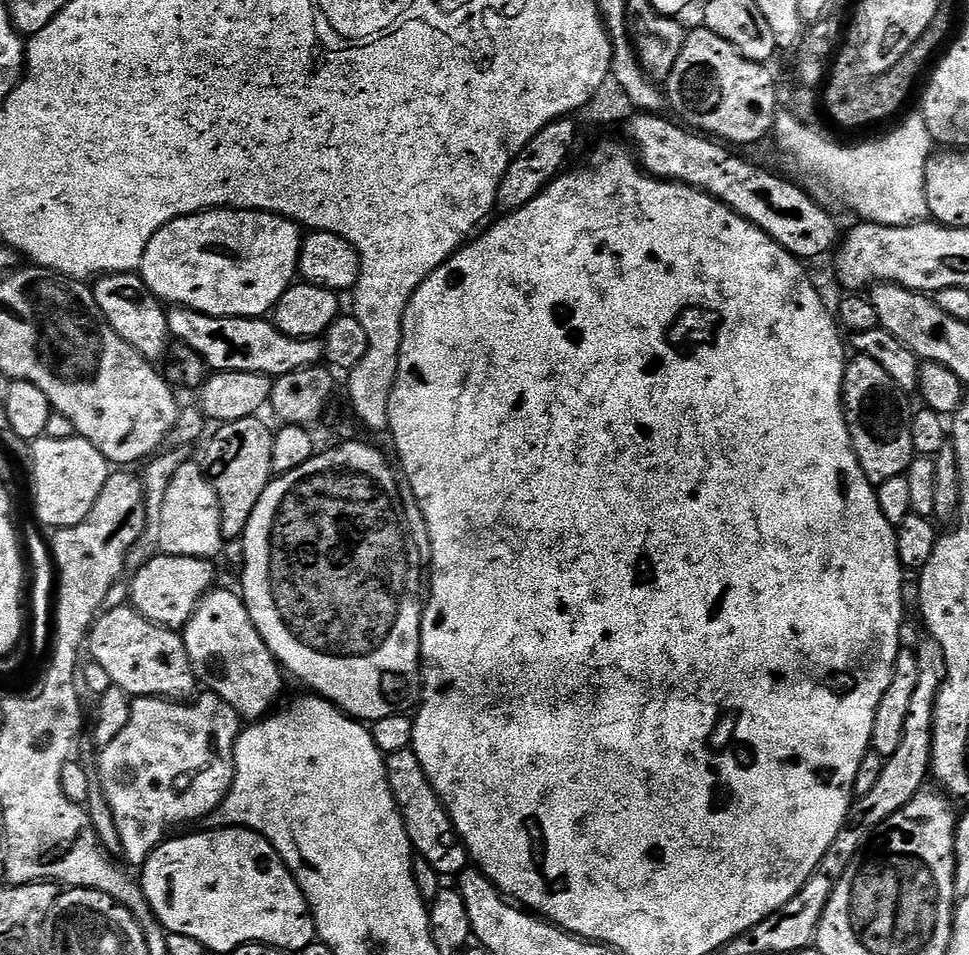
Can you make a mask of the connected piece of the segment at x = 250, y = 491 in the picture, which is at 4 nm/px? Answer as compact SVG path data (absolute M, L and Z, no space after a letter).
M256 416L220 424L217 429L216 433L215 431L211 433L212 441L211 436L207 441L208 449L204 452L202 464L221 504L221 530L224 539L239 540L250 522L250 514L254 514L254 506L258 506L258 498L262 498L266 486L274 478L272 471L274 432Z

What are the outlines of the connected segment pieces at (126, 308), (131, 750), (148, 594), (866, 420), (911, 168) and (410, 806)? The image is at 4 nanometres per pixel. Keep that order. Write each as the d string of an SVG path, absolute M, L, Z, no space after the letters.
M115 272L109 276L101 276L91 285L94 302L98 310L106 318L106 322L138 354L148 360L160 362L164 351L170 345L168 335L168 313L165 305L144 284L144 279L136 272Z
M200 694L191 702L177 702L166 700L159 696L141 696L133 699L130 710L130 722L126 722L122 734L114 738L114 742L103 745L100 751L100 776L98 783L106 794L106 802L110 806L110 814L114 814L114 826L118 826L118 838L120 839L120 852L128 855L128 860L136 866L143 866L148 860L148 856L163 844L169 835L168 828L176 828L179 824L192 824L195 820L200 820L203 816L208 816L217 811L220 803L226 798L230 786L236 777L236 739L242 731L242 718L238 715L222 698L211 694Z
M163 554L153 556L151 560L135 569L134 574L136 574L136 577L132 580L131 607L145 616L151 624L160 624L163 628L173 630L183 629L184 625L190 622L190 618L201 600L213 591L215 584L212 583L216 580L214 565L216 564L211 559L202 557L165 556Z
M856 354L845 363L844 417L858 462L873 486L895 476L905 475L912 465L912 417L909 409L904 409L904 400L905 393L900 391L894 378L890 378L890 374L886 374L886 370L874 362L874 358Z
M787 114L777 115L774 125L776 144L809 176L817 180L824 188L829 188L848 208L853 208L860 215L859 219L874 224L886 226L907 226L919 224L929 219L926 190L924 189L924 175L926 162L934 151L934 141L926 130L923 115L915 114L905 124L900 124L889 136L881 140L872 140L869 144L835 144L827 140L815 127L803 124L798 118Z
M411 748L387 753L386 774L415 855L426 858L426 862L430 862L441 877L459 877L470 864L468 849L464 847L464 841L456 832L434 786L430 786L430 778L426 778L426 770L422 770L418 754L414 754Z

